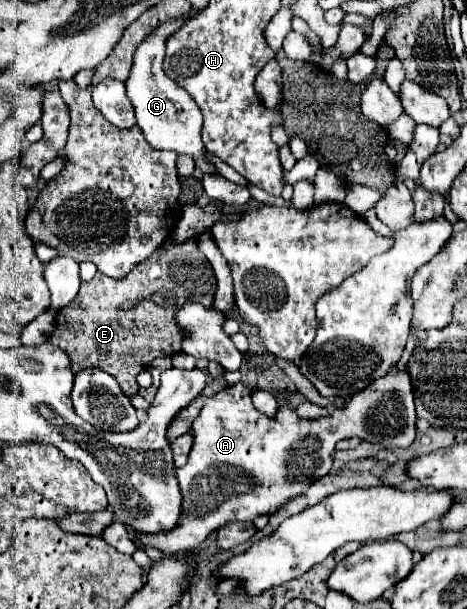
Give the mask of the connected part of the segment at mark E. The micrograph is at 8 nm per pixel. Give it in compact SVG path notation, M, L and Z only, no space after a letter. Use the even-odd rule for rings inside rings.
M197 238L177 244L167 240L125 278L113 280L99 272L91 282L83 282L75 300L57 312L57 330L47 342L69 354L75 374L85 368L107 370L117 378L125 396L131 398L139 392L135 378L143 368L155 358L173 356L181 350L181 334L175 324L177 308L189 300L209 308L215 286L215 274L199 250Z

